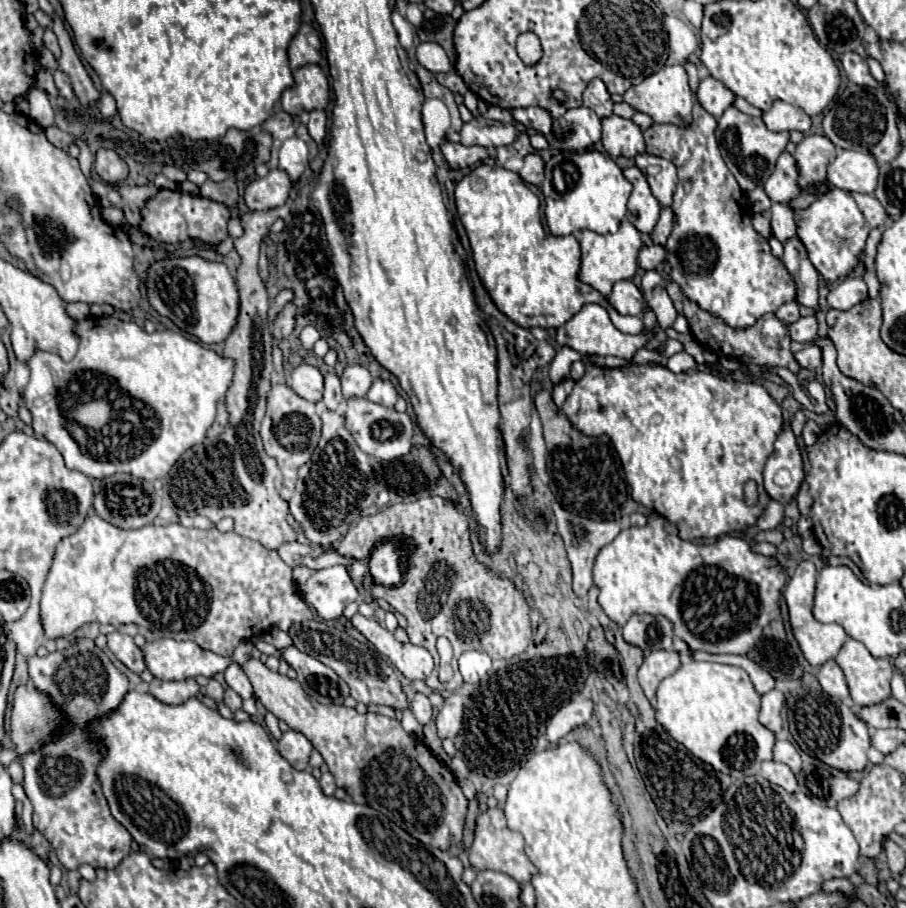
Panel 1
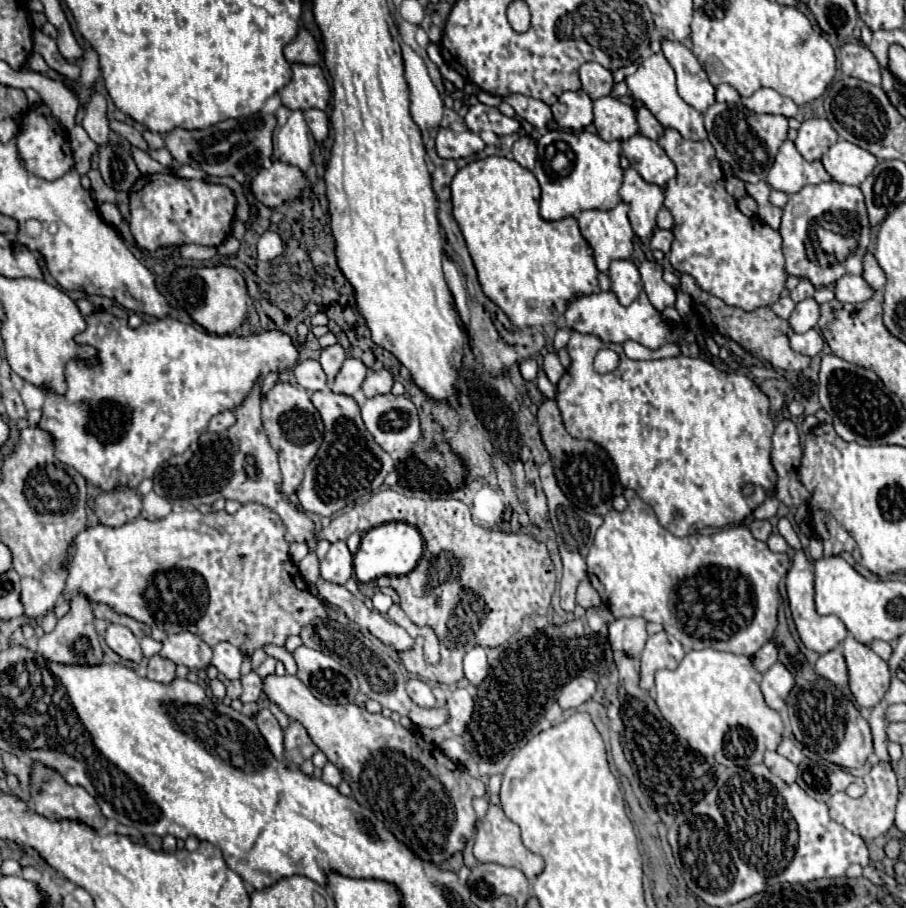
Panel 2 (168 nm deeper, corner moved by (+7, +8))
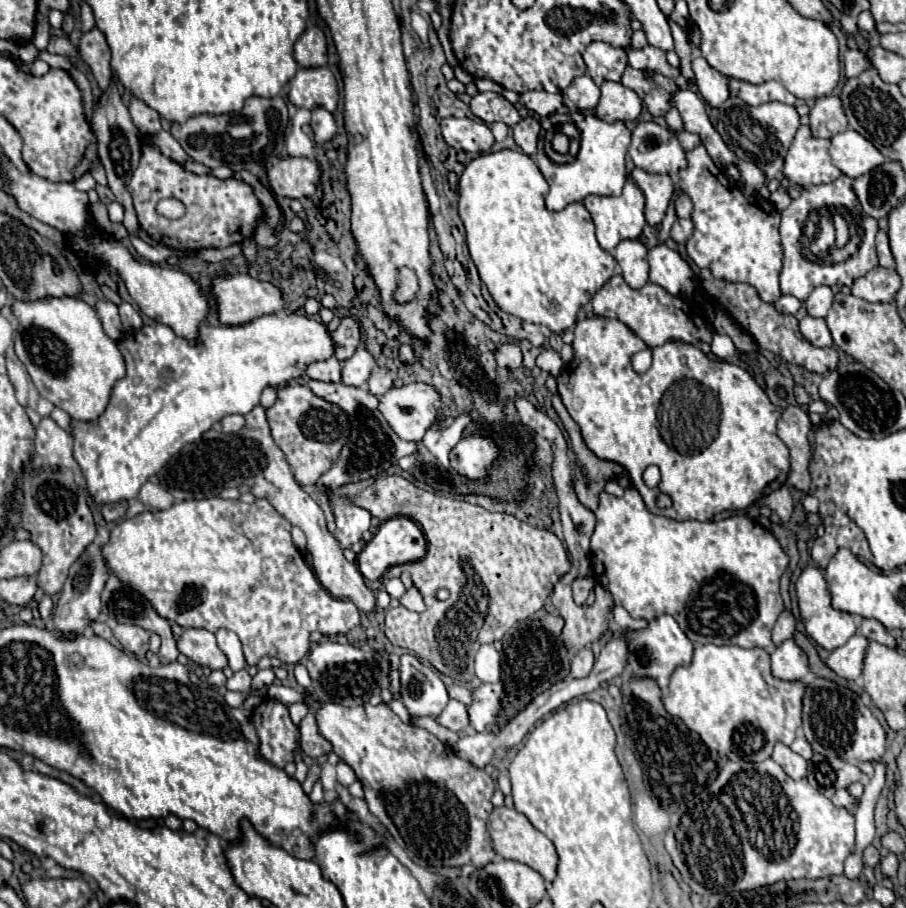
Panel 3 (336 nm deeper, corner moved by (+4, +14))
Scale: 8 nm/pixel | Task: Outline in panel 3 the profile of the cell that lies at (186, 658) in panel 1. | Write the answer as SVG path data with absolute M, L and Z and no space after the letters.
M188 628L178 640L178 650L186 654L192 662L208 666L210 670L224 670L228 666L226 654L218 648L216 638L208 630Z

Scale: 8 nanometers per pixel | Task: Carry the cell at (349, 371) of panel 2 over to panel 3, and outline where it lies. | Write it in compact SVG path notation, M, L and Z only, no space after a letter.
M360 346L356 354L342 364L342 382L348 386L364 386L374 366L376 360L372 358L372 354L364 346Z

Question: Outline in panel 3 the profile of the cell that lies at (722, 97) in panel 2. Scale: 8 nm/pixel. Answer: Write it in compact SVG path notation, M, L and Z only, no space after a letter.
M698 56L692 60L692 70L698 80L698 92L702 98L712 106L718 108L730 94L728 94L728 80L714 68L708 66L708 62Z

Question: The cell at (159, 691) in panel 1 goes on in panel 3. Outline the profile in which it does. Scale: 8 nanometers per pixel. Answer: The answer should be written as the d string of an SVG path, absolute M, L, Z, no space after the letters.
M110 574L106 588L102 592L102 604L104 604L106 612L112 612L118 622L130 620L136 626L158 634L162 640L162 646L158 652L162 664L170 664L176 660L178 646L176 646L176 640L172 638L168 620L158 616L158 612L154 612L154 606L150 604L150 600L146 600L140 592L134 592L134 588L130 588L128 584L122 584L118 580L118 576Z

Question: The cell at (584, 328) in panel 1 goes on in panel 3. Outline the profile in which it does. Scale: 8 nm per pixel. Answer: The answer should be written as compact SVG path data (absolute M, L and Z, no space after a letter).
M616 274L602 286L602 290L594 294L592 308L598 316L618 318L620 322L630 326L630 330L636 332L648 344L648 348L662 346L668 340L686 340L690 344L712 342L713 332L704 317L692 309L684 299L670 296L670 292L652 282L644 284L640 290L634 290L624 282L622 274Z

